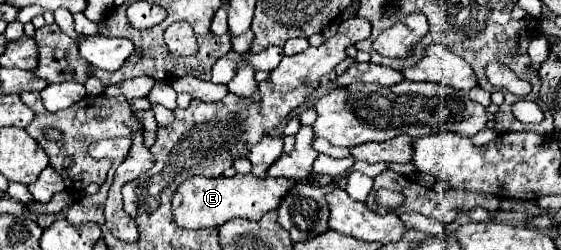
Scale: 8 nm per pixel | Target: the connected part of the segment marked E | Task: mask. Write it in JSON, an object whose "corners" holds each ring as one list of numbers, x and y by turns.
{"corners":[[236,174,234,178,200,178,200,176,192,176,188,178,184,184,178,186,178,190,174,192,172,198,172,214,178,226,182,228,202,228,202,224,224,224,232,218,248,218,248,220,260,220,266,212,276,210,284,198,284,194,288,194,288,190,292,190,292,186,296,186,298,182,304,180,296,180,296,178,256,178,252,174]]}

